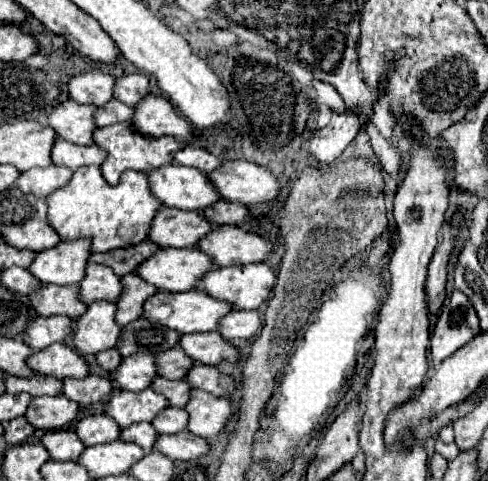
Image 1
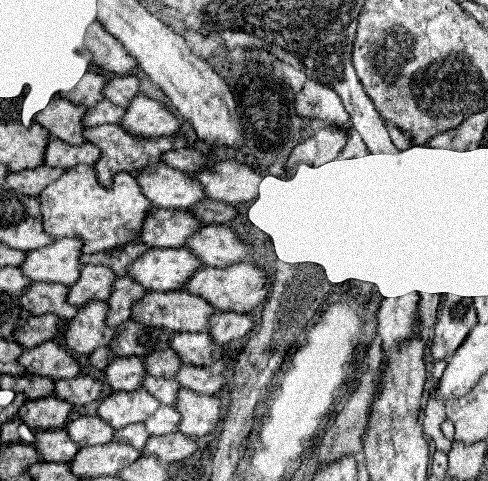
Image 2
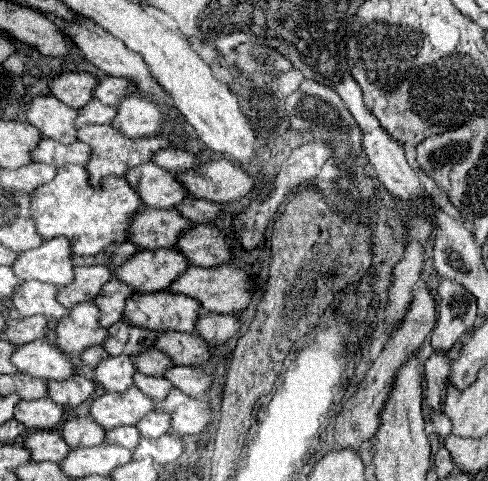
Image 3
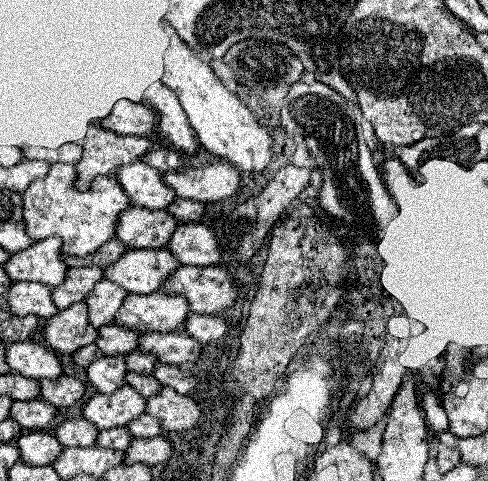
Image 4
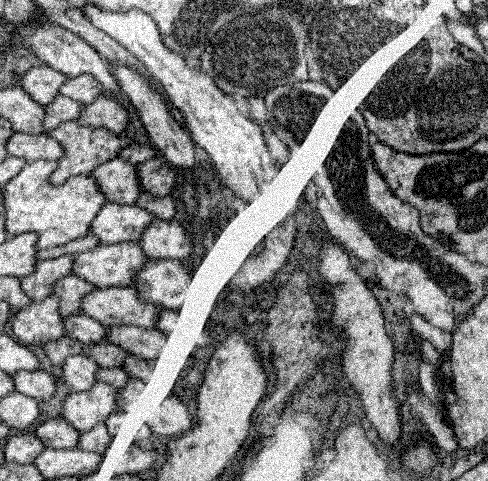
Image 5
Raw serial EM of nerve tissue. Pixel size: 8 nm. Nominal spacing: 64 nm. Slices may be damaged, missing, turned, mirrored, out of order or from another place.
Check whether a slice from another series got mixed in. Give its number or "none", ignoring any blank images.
none

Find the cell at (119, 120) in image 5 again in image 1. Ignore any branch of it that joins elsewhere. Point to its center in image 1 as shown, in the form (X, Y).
(156, 118)

